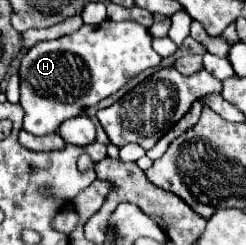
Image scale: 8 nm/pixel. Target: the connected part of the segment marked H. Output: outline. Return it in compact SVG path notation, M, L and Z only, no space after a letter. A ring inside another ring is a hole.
M105 19L101 25L91 27L83 25L79 31L53 39L37 43L33 49L27 51L27 55L21 59L19 77L21 77L21 107L25 111L23 129L31 135L49 135L59 129L59 125L65 119L81 115L87 107L97 105L101 99L117 93L129 79L139 75L141 71L149 67L159 67L161 57L151 47L151 35L149 31L133 21L115 23L111 19Z

